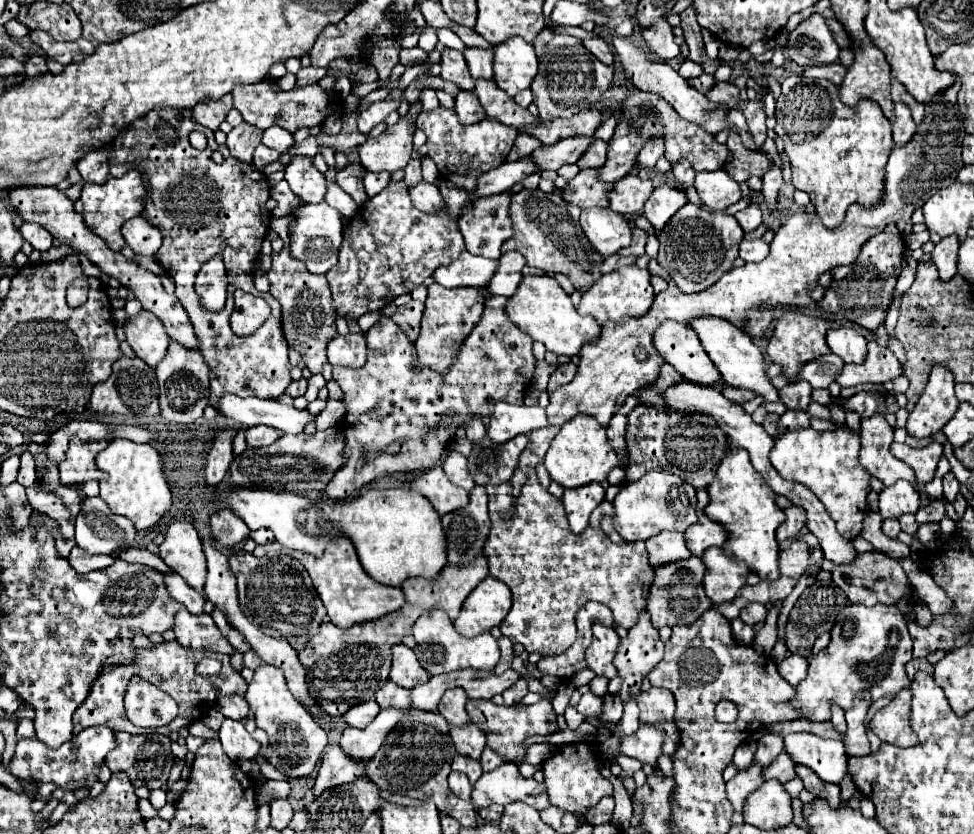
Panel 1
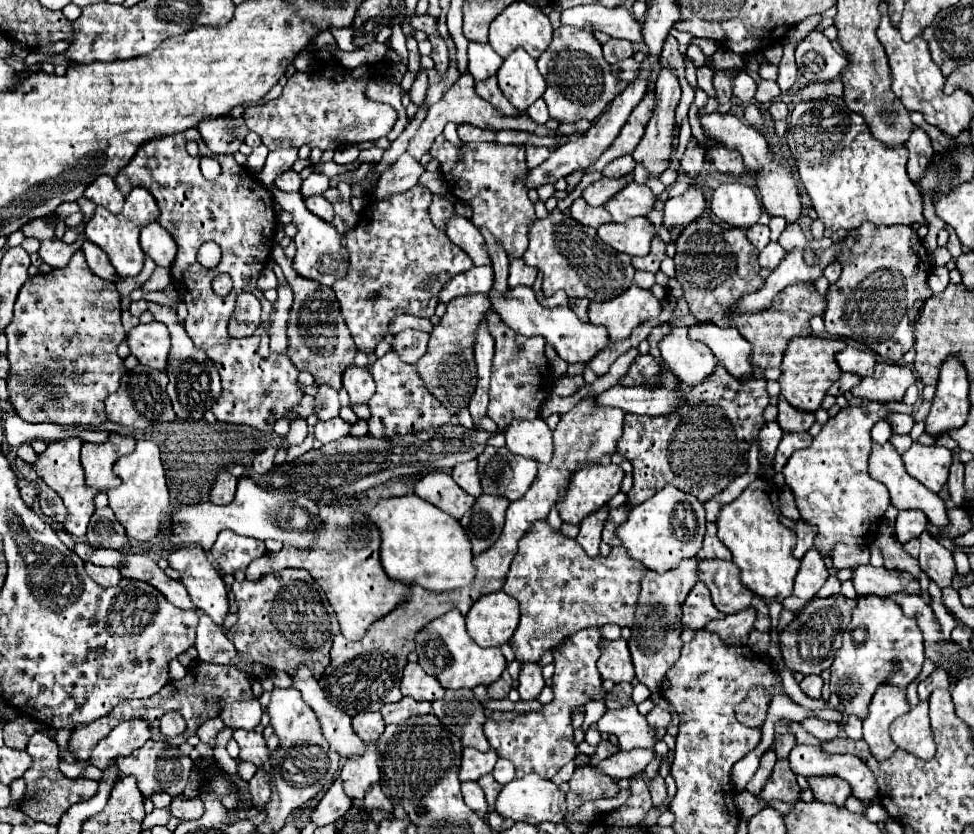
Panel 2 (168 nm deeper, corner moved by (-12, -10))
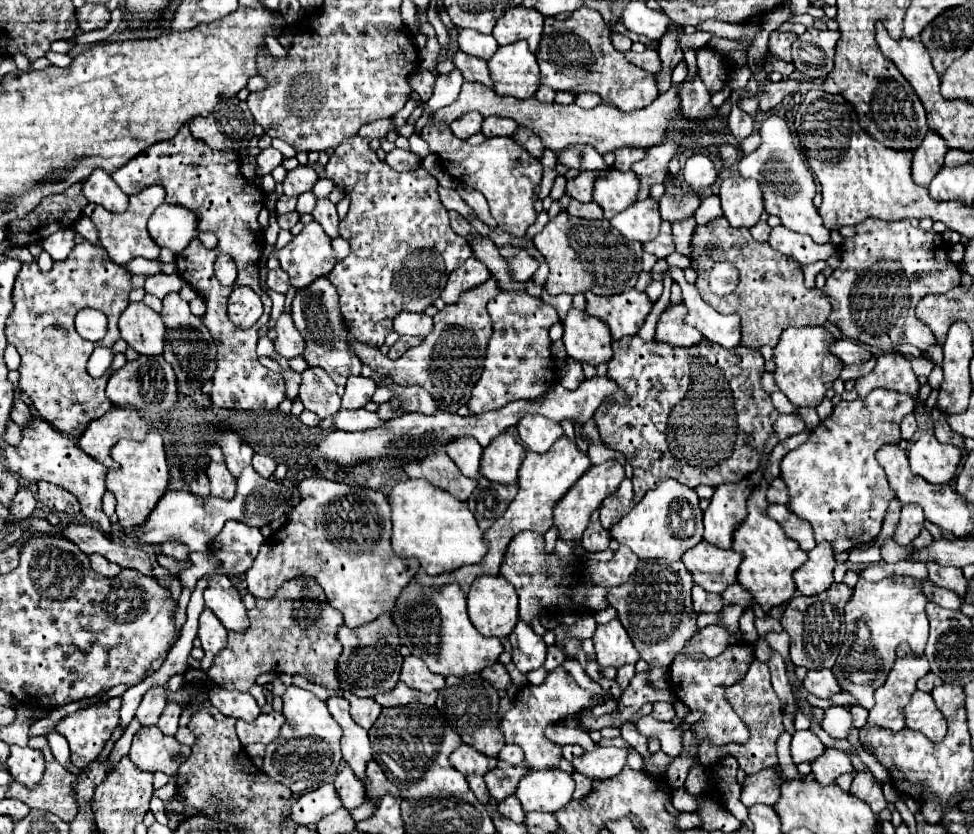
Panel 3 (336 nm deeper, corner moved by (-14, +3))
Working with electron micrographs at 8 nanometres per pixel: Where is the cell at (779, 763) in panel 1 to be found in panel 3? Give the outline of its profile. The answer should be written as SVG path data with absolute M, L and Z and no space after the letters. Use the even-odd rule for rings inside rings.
M777 768L761 770L759 774L747 776L741 788L741 802L749 808L753 804L773 806L779 800L779 788L785 782L783 774Z

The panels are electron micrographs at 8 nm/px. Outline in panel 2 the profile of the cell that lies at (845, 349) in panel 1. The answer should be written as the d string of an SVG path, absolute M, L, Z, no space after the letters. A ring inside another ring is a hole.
M847 347L845 351L837 353L835 361L837 361L841 371L849 371L849 373L855 373L859 377L873 375L875 357L871 353L867 353L867 351L857 349L857 347Z

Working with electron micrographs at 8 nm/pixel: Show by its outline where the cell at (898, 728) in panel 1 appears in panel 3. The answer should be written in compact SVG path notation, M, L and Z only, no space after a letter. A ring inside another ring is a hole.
M917 690L911 702L905 706L905 724L911 730L925 734L931 742L939 742L947 734L947 722L939 714L929 692Z

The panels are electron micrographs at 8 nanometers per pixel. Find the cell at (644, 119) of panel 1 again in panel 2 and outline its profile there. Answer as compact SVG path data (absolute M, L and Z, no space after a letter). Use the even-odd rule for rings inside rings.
M627 175L625 179L609 179L603 177L601 181L589 185L583 189L581 197L591 205L591 207L601 207L605 205L617 191L621 191L621 187L625 187L625 183L631 183L633 175Z

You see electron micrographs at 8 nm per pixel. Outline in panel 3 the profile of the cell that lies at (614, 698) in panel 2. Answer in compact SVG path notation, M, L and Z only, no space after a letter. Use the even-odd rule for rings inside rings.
M623 666L623 668L617 670L617 678L615 680L617 680L619 688L625 690L629 686L629 682L631 682L633 676L635 676L635 666Z

